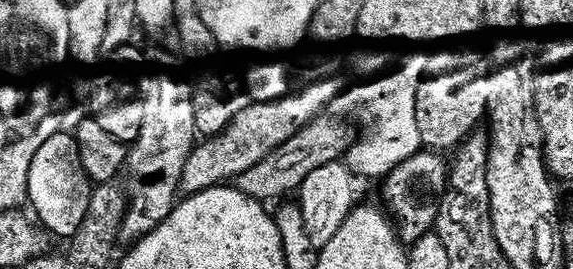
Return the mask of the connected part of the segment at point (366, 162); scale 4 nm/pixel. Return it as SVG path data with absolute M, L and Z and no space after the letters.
M416 52L408 56L394 71L378 79L368 80L371 81L368 85L359 85L348 91L347 101L355 108L355 117L363 128L359 141L357 137L359 161L350 162L349 165L356 178L385 179L401 163L405 163L424 148L421 131L417 131L417 91L423 78L427 76L430 62L430 54Z

